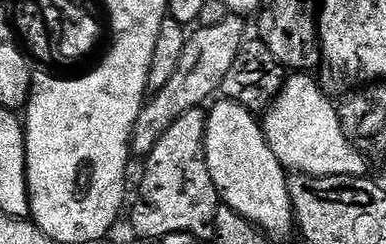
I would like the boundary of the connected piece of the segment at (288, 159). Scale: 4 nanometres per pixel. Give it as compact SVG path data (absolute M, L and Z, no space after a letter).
M293 74L263 116L265 137L281 167L303 176L365 176L365 160L352 148L341 125L338 105L325 95L326 89L309 74Z

